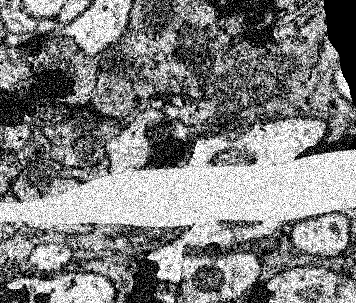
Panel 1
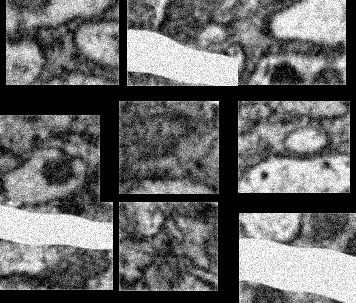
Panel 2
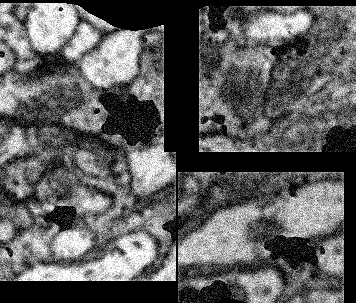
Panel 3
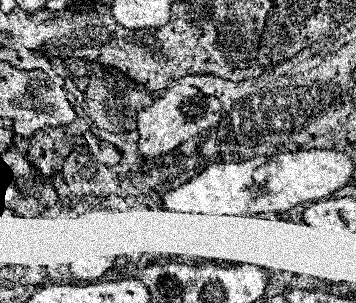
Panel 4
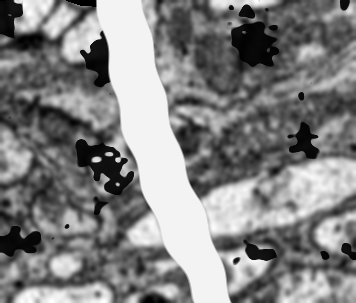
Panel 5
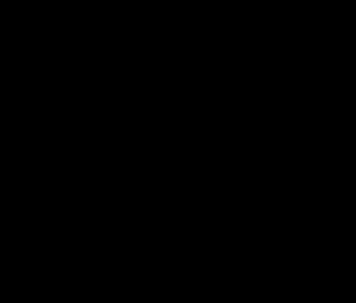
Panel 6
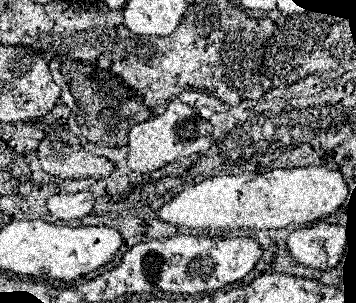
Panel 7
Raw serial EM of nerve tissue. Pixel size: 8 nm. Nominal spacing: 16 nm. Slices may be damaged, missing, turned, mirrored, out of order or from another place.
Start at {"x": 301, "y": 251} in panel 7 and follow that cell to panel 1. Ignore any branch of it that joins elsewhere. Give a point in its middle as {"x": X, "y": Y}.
{"x": 327, "y": 235}

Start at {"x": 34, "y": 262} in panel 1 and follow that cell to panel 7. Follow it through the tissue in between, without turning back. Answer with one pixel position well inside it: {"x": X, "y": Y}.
{"x": 66, "y": 207}

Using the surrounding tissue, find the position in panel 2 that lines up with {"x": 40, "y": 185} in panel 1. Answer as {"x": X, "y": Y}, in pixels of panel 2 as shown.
{"x": 169, "y": 277}

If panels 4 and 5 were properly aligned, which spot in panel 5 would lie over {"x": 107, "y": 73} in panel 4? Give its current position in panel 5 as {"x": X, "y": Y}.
{"x": 45, "y": 117}

